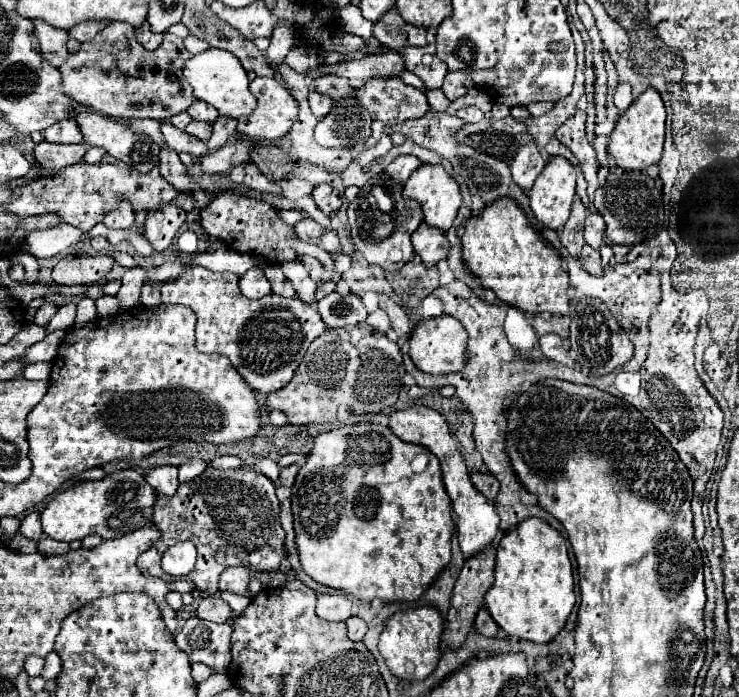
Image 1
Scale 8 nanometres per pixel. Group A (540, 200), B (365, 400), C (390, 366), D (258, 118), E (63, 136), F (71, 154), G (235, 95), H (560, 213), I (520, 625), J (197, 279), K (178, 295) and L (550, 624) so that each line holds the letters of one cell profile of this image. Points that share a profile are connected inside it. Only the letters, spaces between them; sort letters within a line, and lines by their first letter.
A H
B C
D
E
F
G
I L
J K

